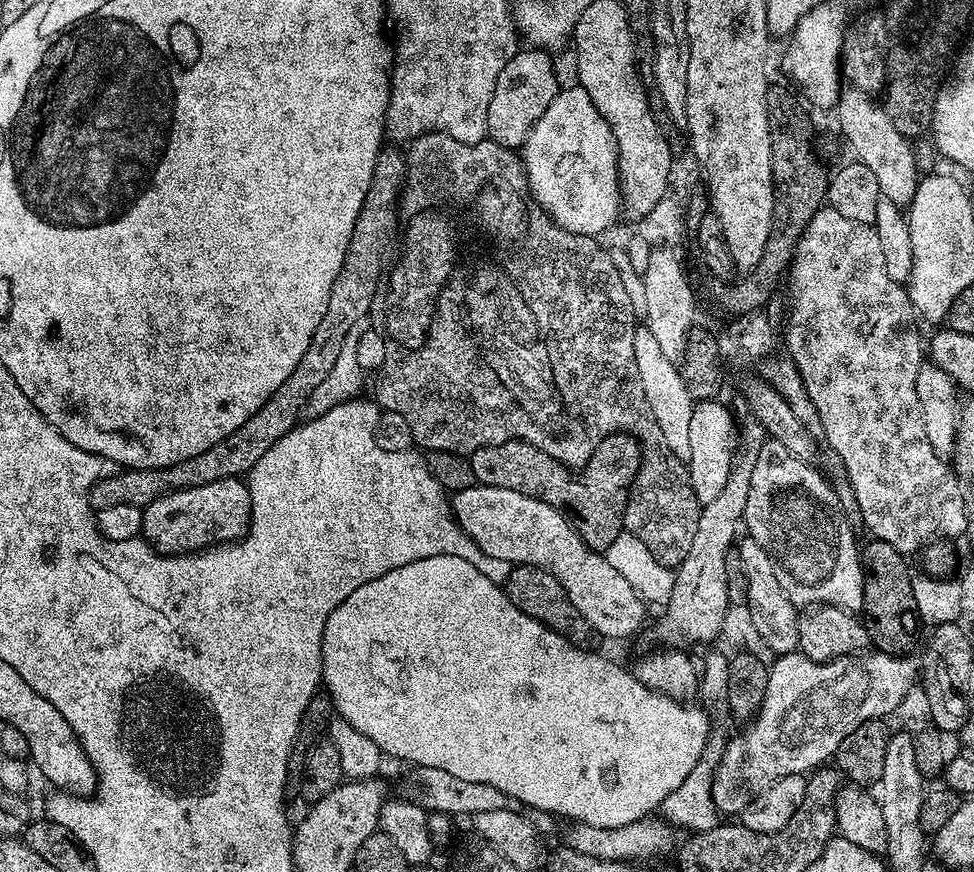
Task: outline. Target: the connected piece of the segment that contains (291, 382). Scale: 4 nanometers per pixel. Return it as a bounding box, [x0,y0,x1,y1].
[88,274,382,510]

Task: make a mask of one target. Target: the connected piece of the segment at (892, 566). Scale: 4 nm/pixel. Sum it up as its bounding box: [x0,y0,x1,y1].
[860,539,916,656]

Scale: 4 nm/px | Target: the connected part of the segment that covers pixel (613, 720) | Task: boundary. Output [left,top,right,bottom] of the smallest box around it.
[322,558,710,828]

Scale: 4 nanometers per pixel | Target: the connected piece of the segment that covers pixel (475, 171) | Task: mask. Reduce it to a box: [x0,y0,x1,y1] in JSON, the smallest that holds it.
[375,132,702,569]

